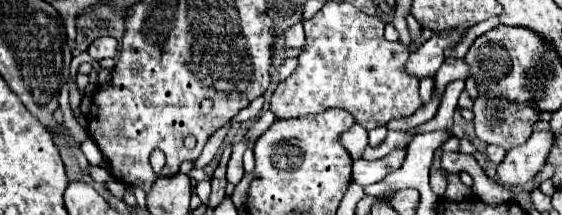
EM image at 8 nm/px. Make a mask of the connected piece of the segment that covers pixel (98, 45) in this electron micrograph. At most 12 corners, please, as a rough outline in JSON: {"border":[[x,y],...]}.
{"border":[[98,38],[88,54],[94,60],[114,58],[118,52],[116,38]]}

